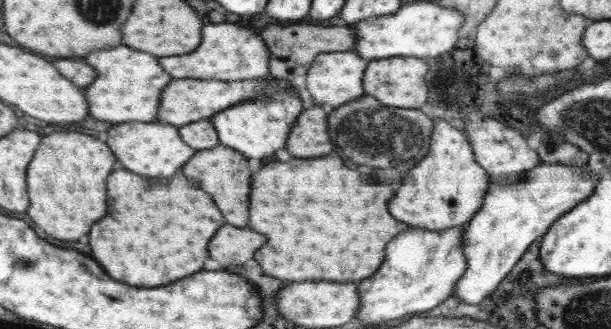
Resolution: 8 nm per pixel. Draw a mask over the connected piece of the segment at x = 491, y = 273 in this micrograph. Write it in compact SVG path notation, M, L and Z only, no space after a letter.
M540 163L528 171L526 179L521 180L519 184L496 184L493 182L488 189L488 195L482 202L482 207L474 213L470 223L464 227L463 250L467 256L468 265L467 271L456 285L456 303L476 305L484 297L488 297L492 293L492 289L496 289L500 285L500 281L520 261L522 254L526 253L527 247L530 247L530 244L538 238L542 239L559 217L591 197L595 192L595 185L595 179L587 165L585 167L568 167L558 163L556 165Z

